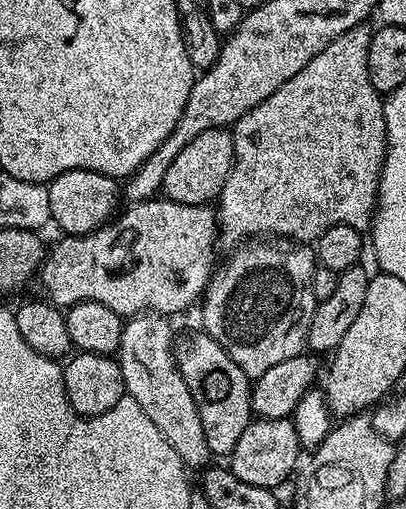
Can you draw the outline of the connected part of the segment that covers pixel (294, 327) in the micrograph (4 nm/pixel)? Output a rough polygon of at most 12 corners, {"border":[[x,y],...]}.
{"border":[[247,241],[201,296],[248,377],[304,354],[317,255]]}

